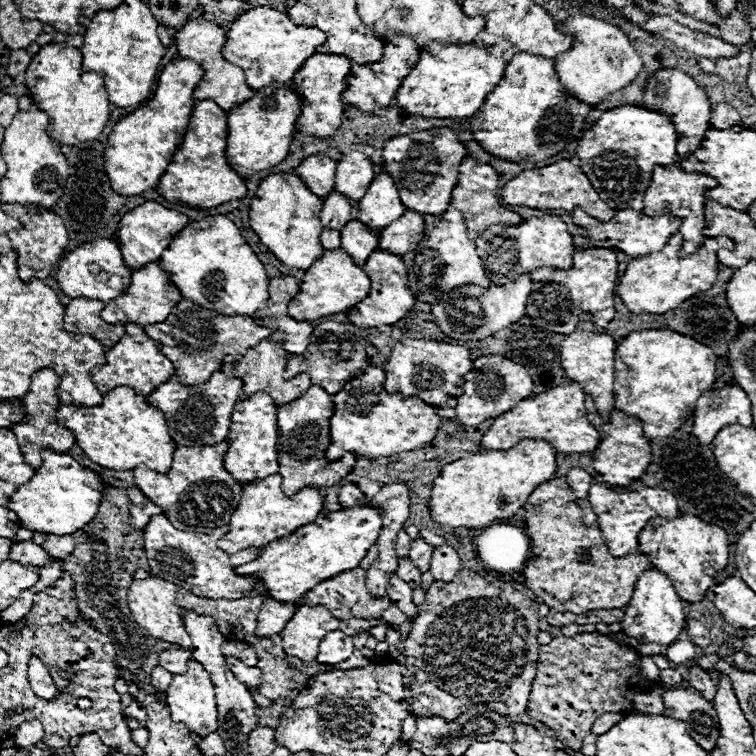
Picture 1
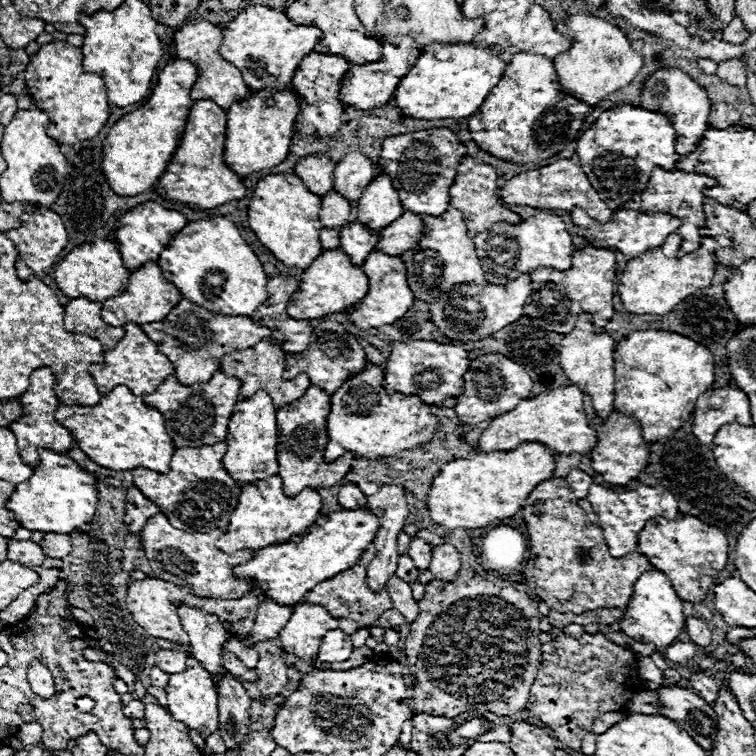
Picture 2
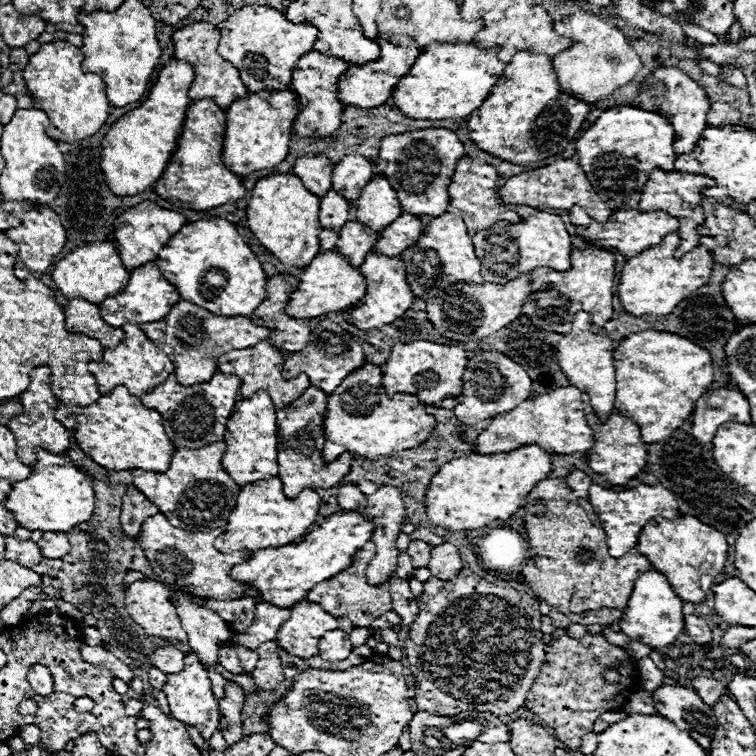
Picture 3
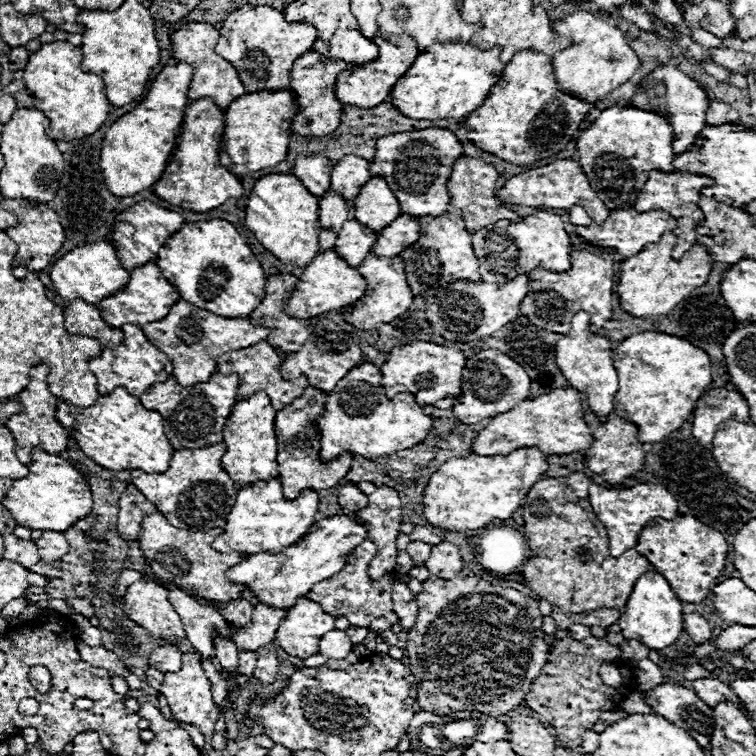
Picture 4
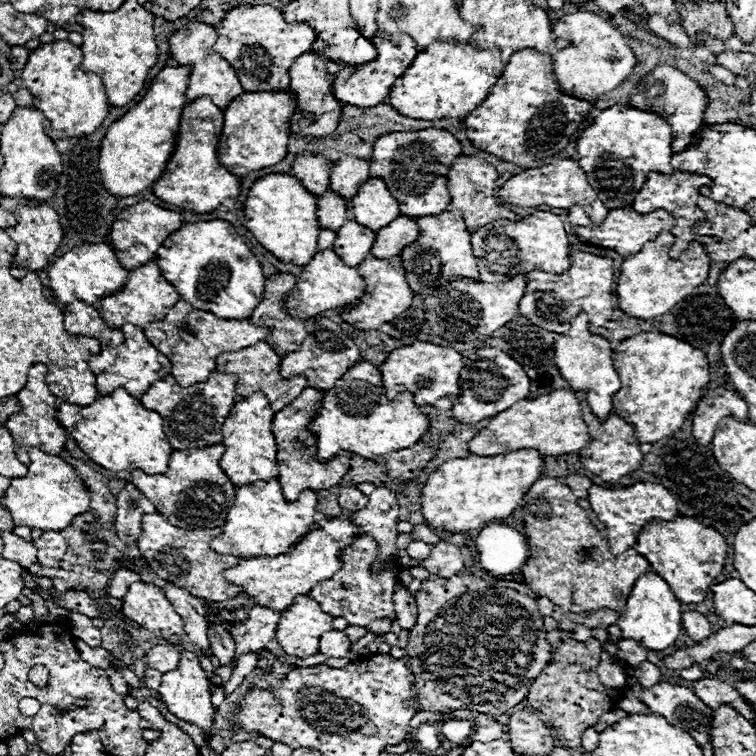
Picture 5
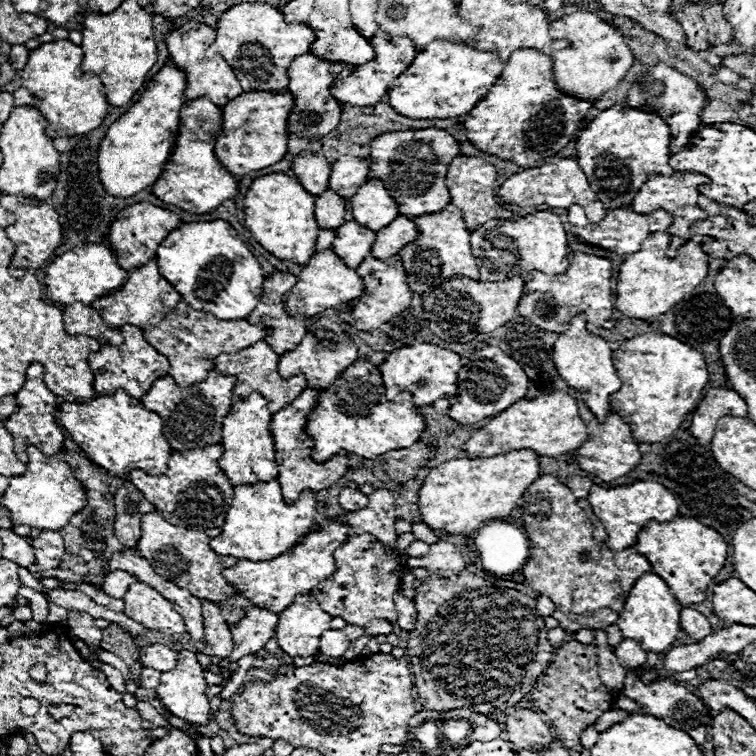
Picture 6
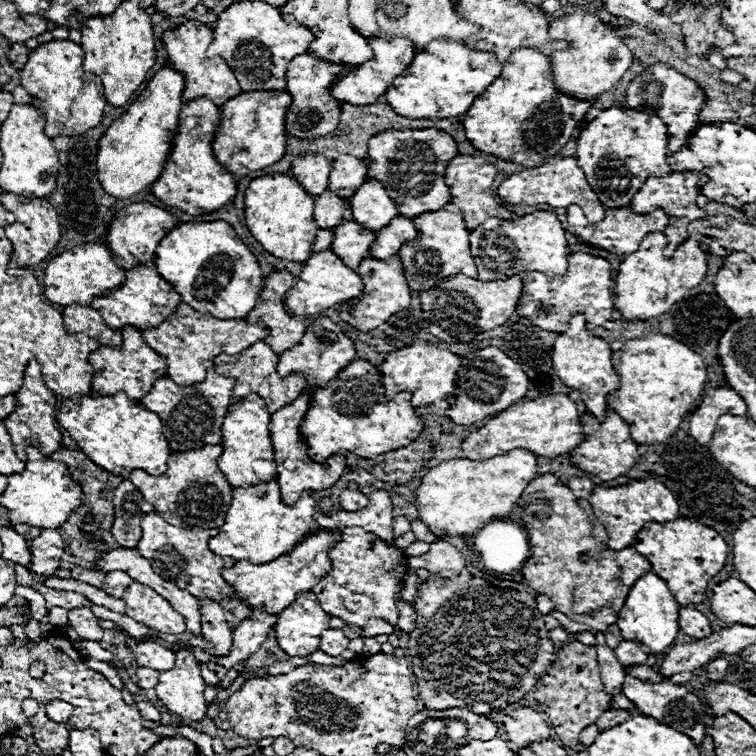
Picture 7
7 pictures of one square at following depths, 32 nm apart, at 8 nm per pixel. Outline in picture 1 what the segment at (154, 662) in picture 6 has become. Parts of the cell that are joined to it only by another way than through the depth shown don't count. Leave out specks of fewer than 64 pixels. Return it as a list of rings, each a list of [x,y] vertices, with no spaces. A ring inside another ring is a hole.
[[[164,650],[158,654],[158,666],[172,674],[180,674],[188,670],[188,660],[192,658],[190,650]]]

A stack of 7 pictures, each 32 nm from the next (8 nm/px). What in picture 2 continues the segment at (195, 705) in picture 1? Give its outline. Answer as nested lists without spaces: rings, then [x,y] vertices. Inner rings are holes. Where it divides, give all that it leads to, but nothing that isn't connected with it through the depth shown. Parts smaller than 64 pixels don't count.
[[[186,658],[186,670],[180,674],[170,674],[170,682],[164,688],[168,694],[168,710],[174,720],[184,722],[188,728],[194,728],[200,732],[202,738],[208,738],[212,732],[218,730],[218,704],[216,704],[216,692],[212,688],[210,674],[202,668],[202,664],[194,658]]]

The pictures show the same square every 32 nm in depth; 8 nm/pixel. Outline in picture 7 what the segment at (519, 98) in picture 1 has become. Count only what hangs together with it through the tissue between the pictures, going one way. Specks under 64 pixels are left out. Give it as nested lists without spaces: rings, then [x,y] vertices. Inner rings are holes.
[[[516,48],[502,66],[502,74],[466,110],[462,124],[474,148],[500,160],[534,166],[564,148],[588,108],[588,100],[576,100],[558,92],[548,56],[534,48]]]

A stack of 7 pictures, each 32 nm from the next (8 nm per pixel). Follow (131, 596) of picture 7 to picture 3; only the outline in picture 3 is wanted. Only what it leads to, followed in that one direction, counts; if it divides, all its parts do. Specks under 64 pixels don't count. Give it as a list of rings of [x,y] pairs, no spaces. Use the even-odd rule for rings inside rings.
[[[138,580],[126,588],[126,610],[150,636],[186,640],[176,608],[170,602],[172,588],[156,580]]]

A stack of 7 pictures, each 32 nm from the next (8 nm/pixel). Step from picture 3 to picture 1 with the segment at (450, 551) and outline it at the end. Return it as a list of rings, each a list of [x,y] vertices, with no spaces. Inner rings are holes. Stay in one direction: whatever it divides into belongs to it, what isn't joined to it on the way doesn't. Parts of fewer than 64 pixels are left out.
[[[450,544],[434,548],[432,562],[430,562],[430,572],[436,580],[450,582],[450,580],[456,578],[458,570],[460,570],[460,556]]]

